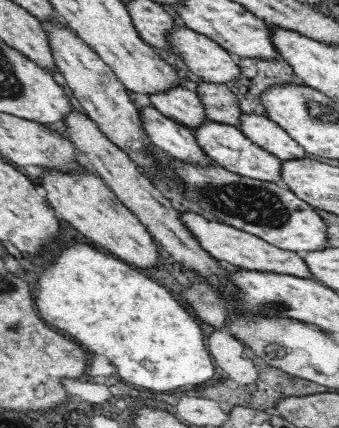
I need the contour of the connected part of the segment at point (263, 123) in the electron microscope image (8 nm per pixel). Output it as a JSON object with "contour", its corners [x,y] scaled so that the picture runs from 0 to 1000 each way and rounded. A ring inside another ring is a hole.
{"contour":[[[714,264],[699,294],[755,341],[799,355],[829,376],[897,369],[900,350],[855,315],[788,271]]]}

